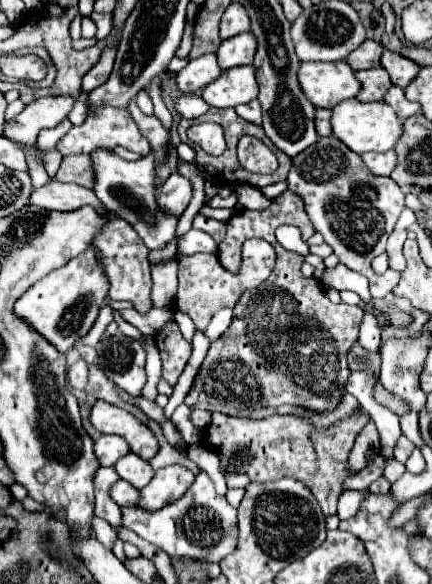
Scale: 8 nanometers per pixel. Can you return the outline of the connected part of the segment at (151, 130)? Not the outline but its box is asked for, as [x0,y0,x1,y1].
[127,101,169,163]

